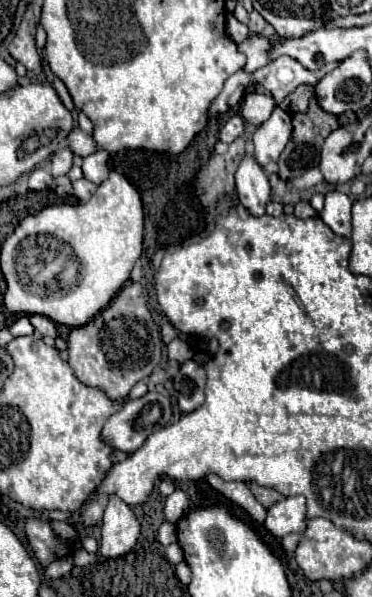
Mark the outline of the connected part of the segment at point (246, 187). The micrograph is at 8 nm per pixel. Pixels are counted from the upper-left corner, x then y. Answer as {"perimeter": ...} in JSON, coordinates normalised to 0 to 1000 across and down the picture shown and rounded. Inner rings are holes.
{"perimeter":[[[661,255],[645,268],[634,288],[634,325],[645,342],[656,342],[672,352],[672,358],[683,362],[710,358],[710,348],[726,335],[726,308],[710,285],[672,255]]]}

